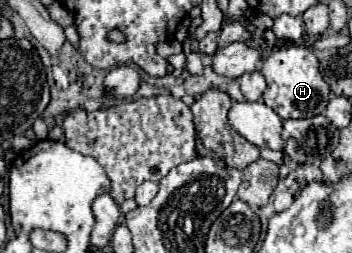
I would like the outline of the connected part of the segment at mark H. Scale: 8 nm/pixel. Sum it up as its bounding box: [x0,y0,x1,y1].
[260,45,330,119]

